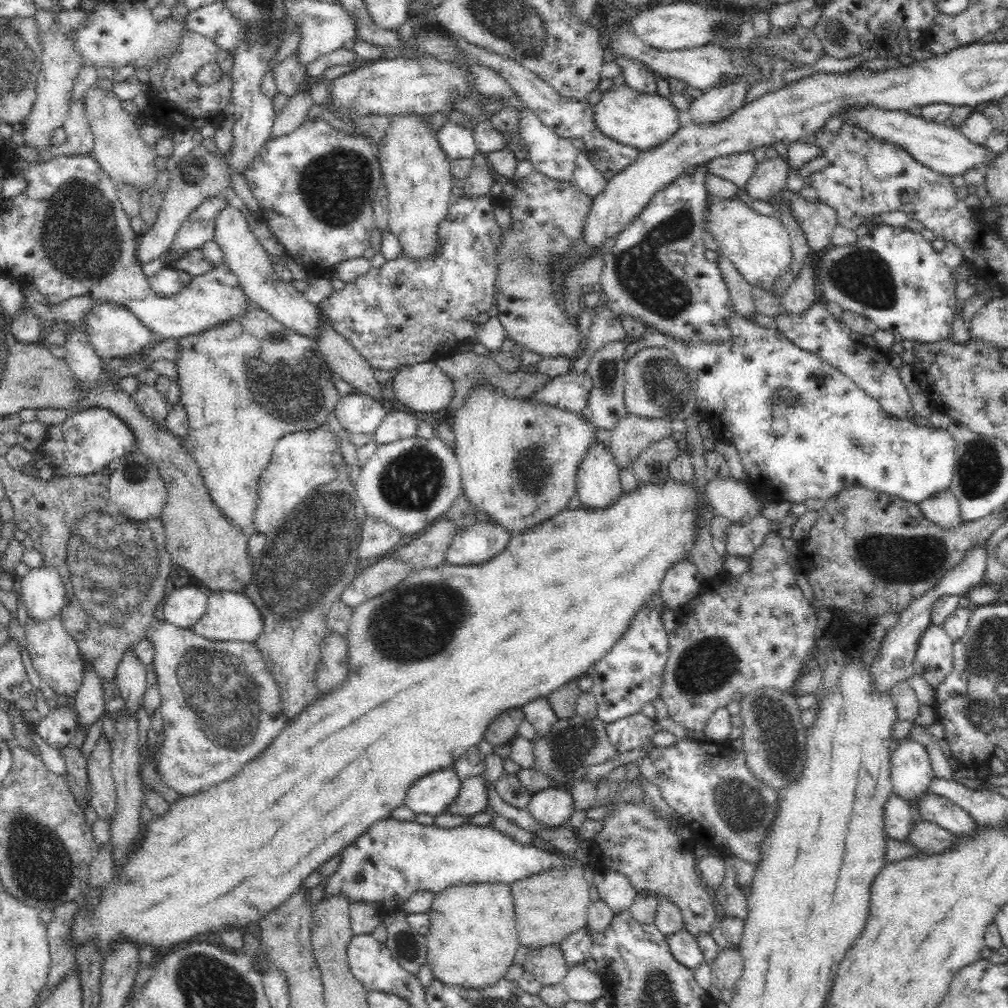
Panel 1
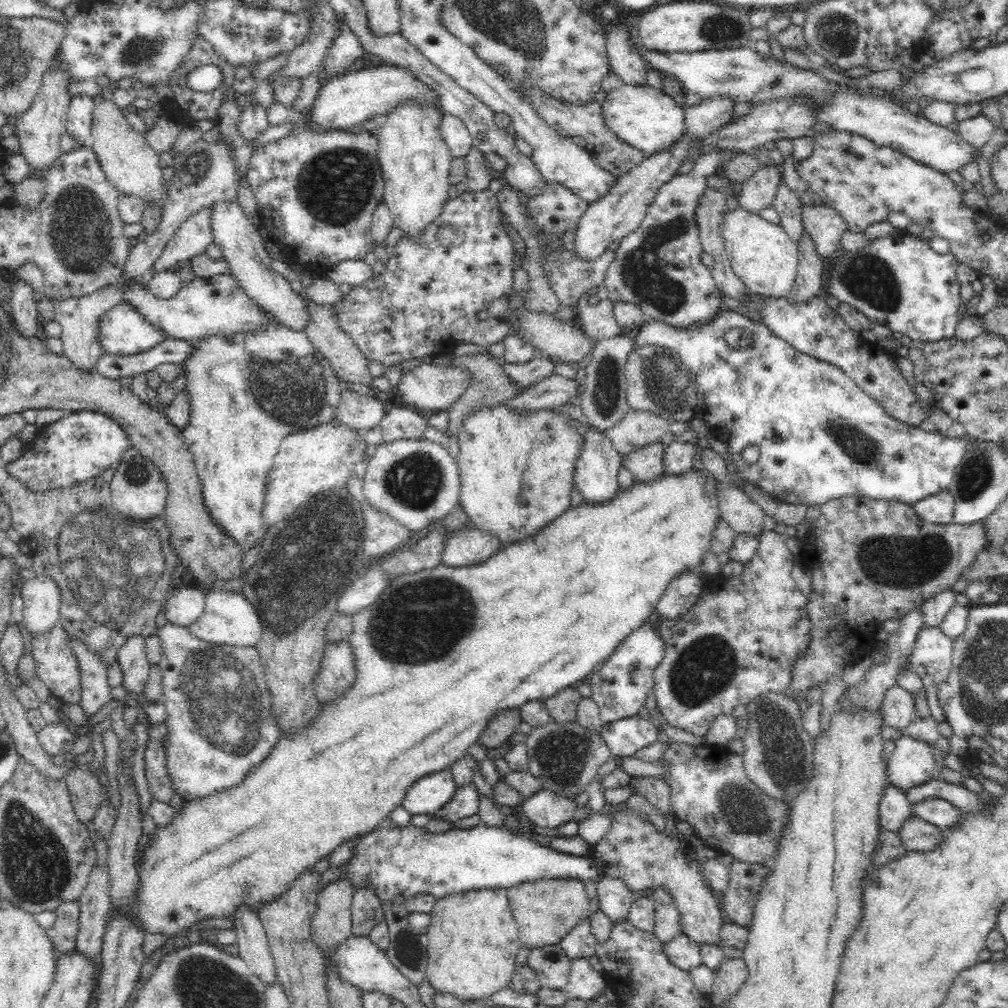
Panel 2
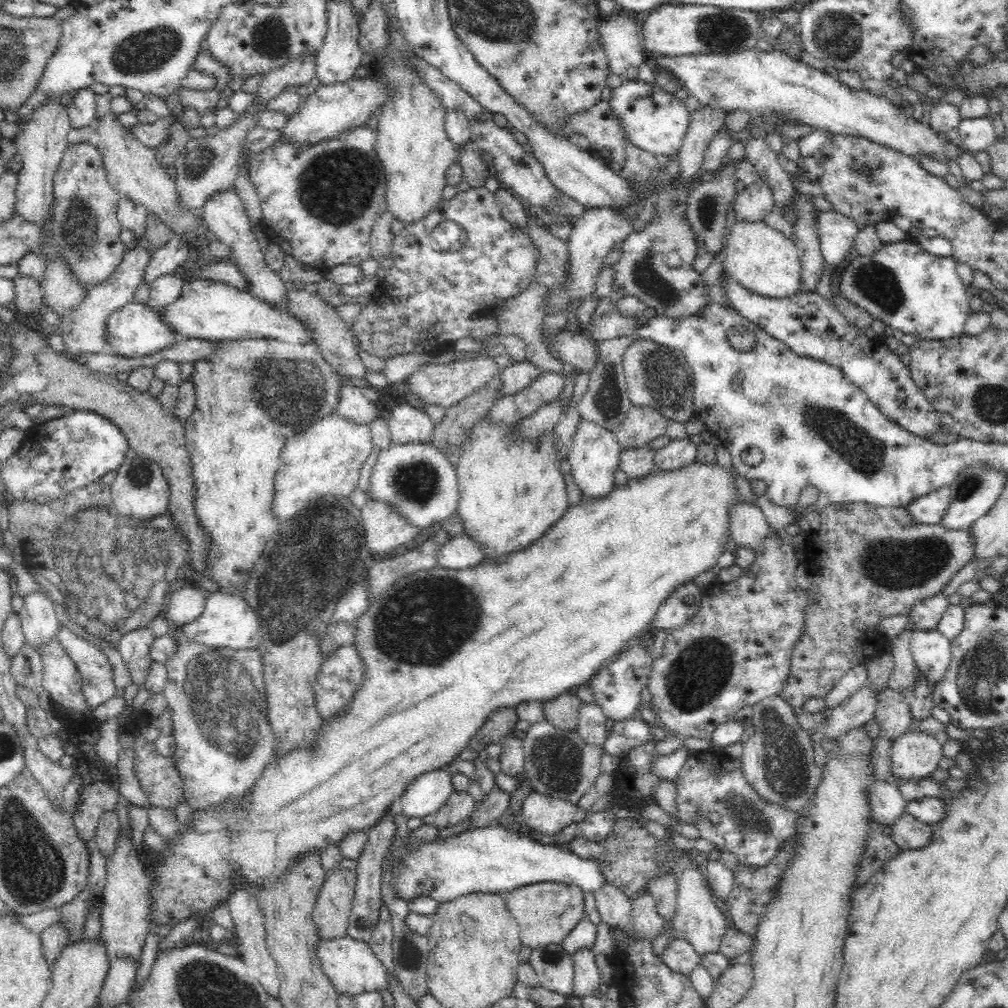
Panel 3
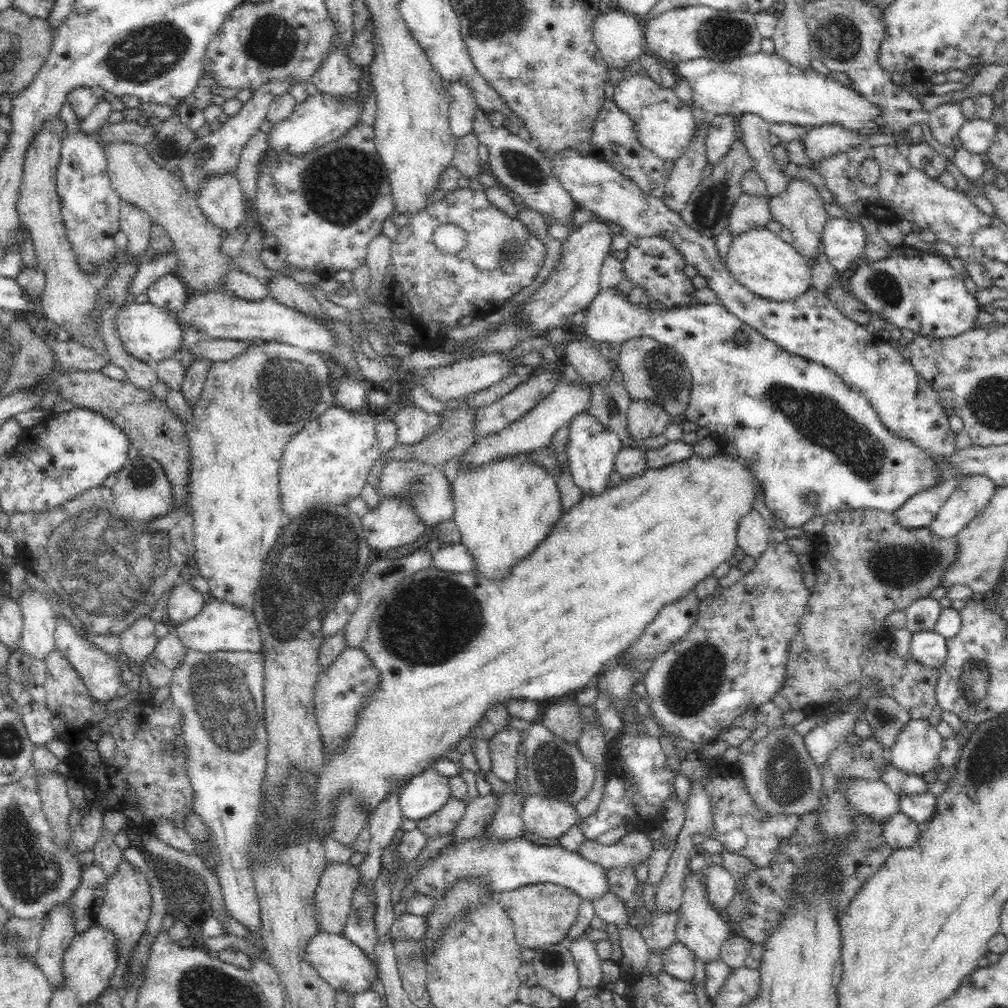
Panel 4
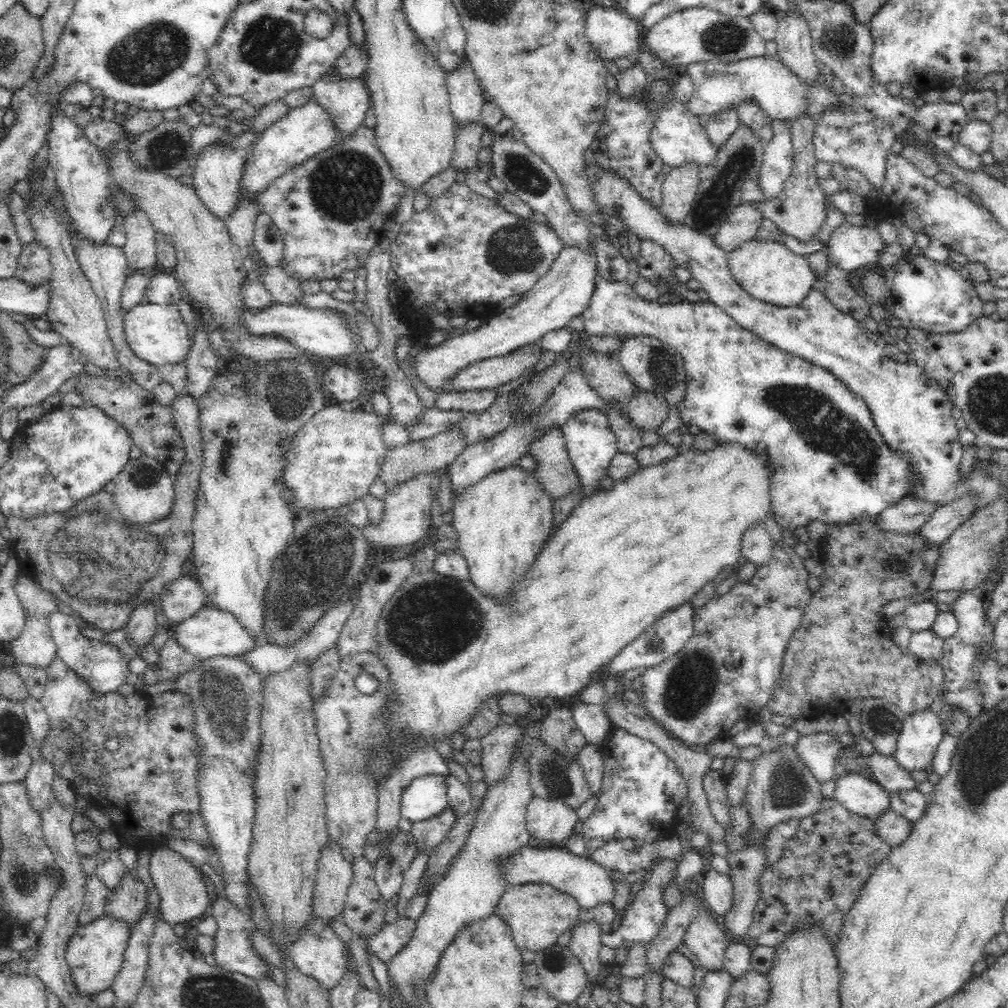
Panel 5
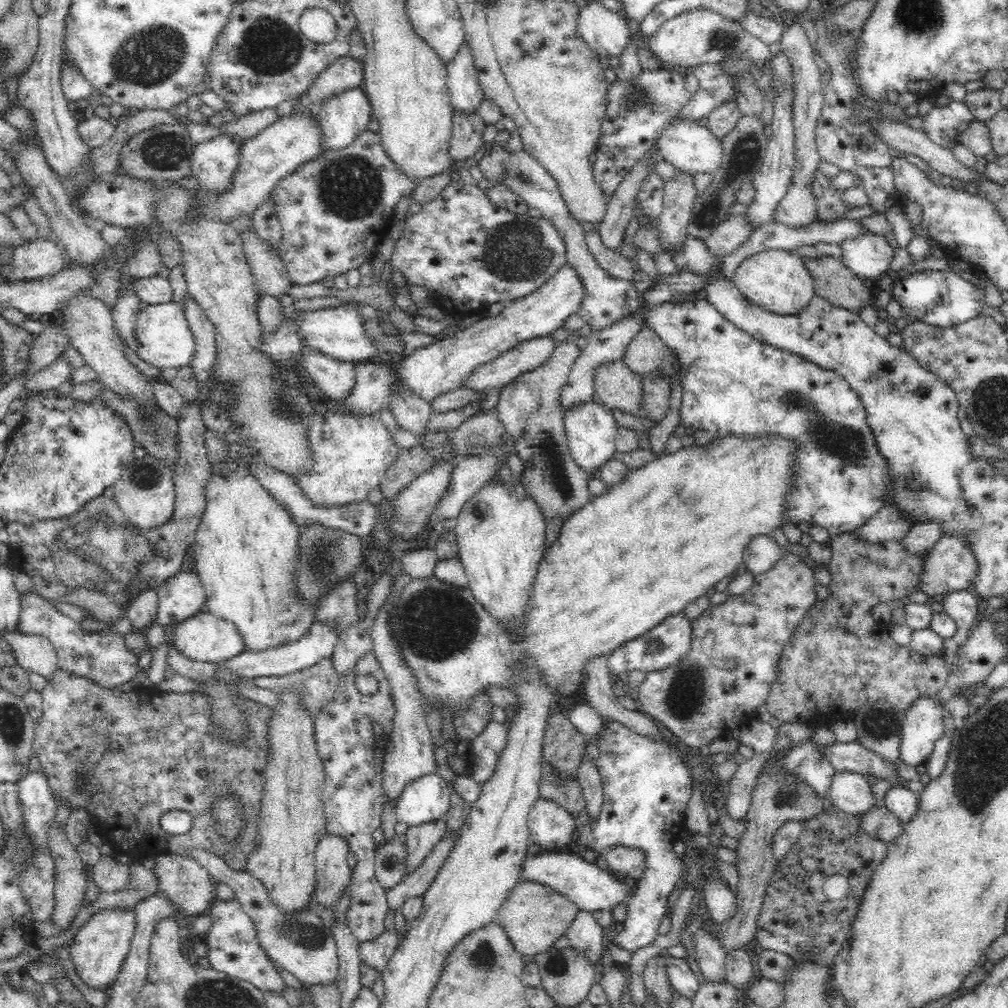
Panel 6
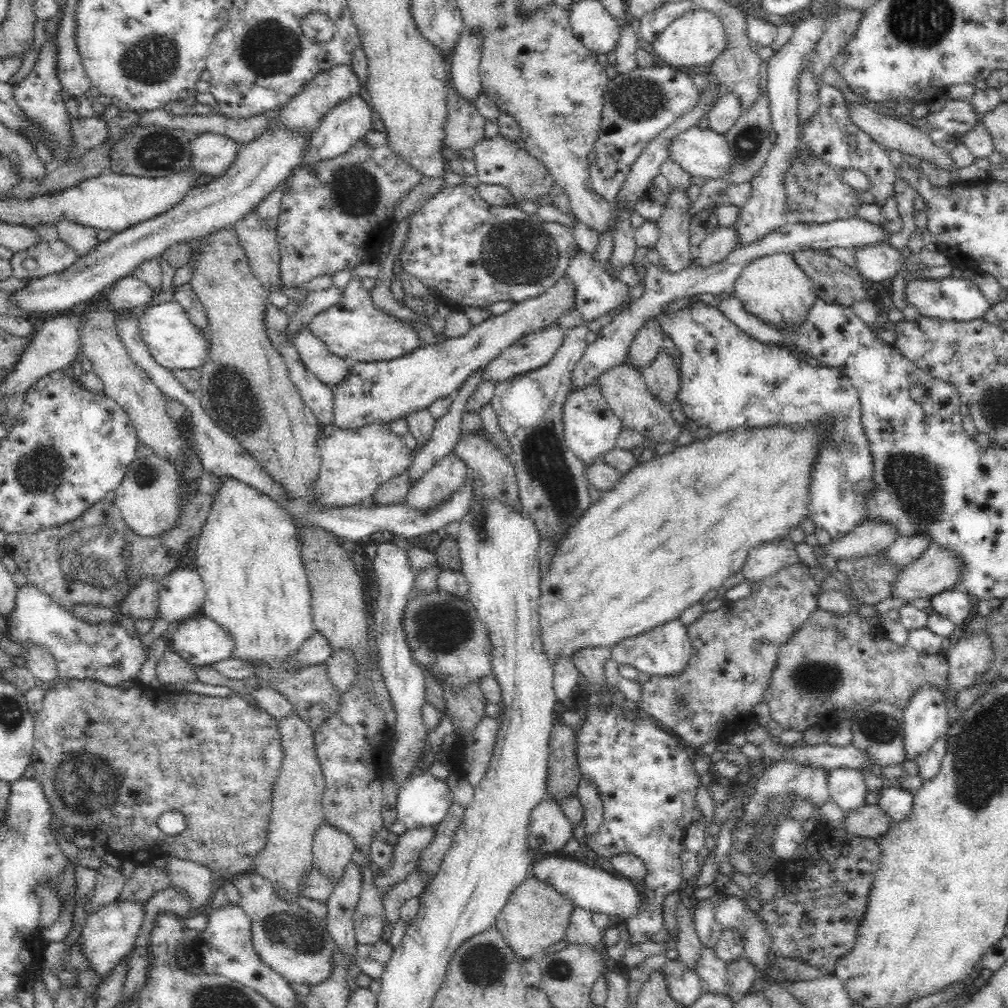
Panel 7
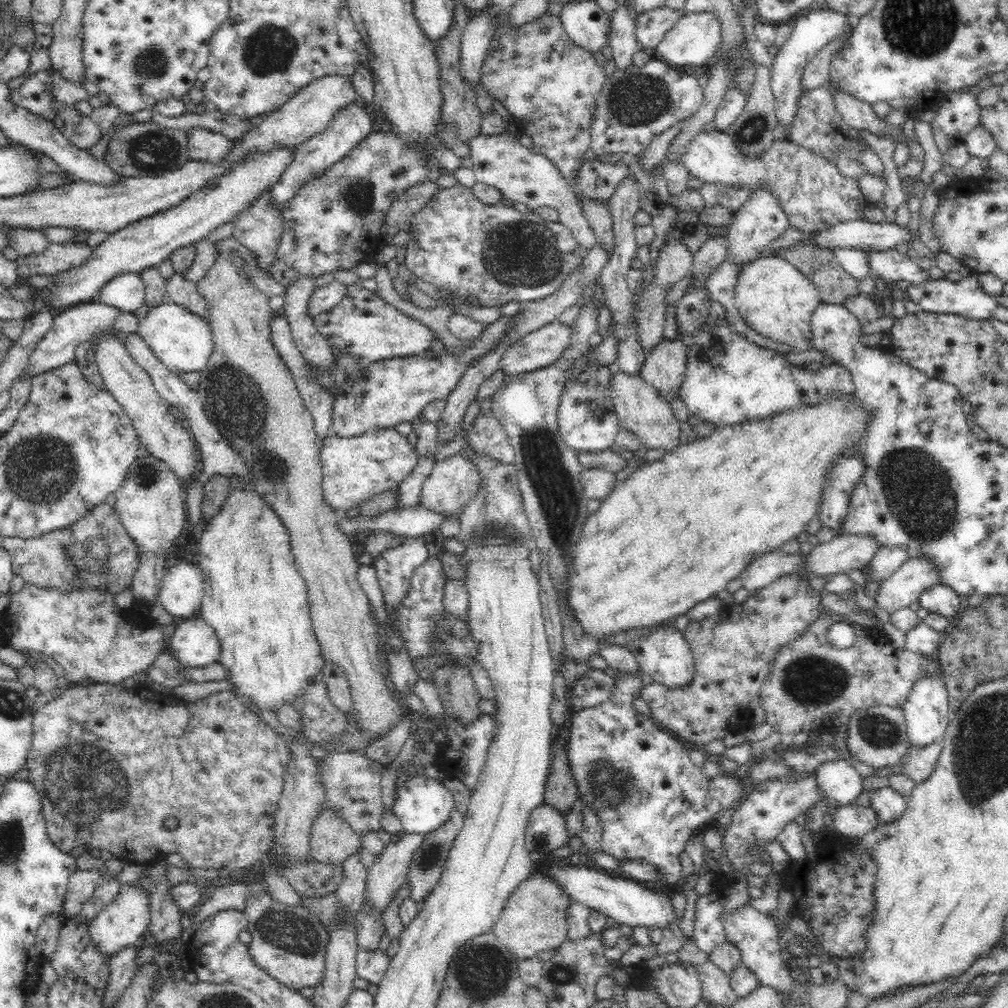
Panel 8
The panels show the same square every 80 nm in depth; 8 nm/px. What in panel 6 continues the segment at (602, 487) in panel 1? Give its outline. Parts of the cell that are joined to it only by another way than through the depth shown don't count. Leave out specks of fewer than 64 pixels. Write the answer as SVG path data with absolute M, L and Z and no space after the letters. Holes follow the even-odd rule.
M596 396L588 401L570 406L563 412L567 445L578 467L593 477L594 472L612 459L616 452L616 437L619 426L612 410L608 409Z

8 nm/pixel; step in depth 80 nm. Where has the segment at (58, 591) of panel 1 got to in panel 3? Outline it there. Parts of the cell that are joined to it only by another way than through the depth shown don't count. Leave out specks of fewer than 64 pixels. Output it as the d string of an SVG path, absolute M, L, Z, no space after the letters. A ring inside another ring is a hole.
M48 591L30 592L24 596L19 616L24 644L36 650L49 643L61 626L54 613L54 606L50 602Z

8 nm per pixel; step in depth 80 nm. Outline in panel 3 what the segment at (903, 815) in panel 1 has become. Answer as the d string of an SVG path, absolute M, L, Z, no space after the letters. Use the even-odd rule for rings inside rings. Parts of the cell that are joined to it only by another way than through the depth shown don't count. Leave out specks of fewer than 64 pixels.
M875 780L866 786L866 797L871 809L871 821L892 827L905 814L906 800L896 785L888 781Z

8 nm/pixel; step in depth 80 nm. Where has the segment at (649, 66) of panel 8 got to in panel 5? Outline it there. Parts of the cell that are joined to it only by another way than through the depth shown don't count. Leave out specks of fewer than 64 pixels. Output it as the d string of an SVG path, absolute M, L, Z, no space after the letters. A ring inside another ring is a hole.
M672 76L660 79L651 77L648 90L640 92L640 96L623 96L617 88L614 92L609 92L604 118L596 140L590 146L594 151L598 169L608 169L616 176L628 179L638 195L656 209L661 208L663 199L664 163L652 148L650 136L657 119L657 108L678 99L673 89L676 80L677 78Z

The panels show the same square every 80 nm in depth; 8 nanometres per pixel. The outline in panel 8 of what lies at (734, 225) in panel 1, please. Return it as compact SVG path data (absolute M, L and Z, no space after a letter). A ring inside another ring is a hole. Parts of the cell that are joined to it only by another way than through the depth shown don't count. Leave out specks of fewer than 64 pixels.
M774 256L760 257L752 264L746 265L737 277L734 300L735 307L742 320L757 334L777 344L791 346L796 353L814 349L812 347L811 318L815 308L822 302L821 296L812 281L783 258Z

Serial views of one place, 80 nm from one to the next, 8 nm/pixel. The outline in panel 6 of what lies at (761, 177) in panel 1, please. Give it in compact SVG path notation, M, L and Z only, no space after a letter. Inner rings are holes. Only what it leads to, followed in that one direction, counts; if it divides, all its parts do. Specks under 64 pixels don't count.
M744 215L733 216L718 224L703 241L708 253L721 258L744 244L750 234L752 234L752 227L744 219Z

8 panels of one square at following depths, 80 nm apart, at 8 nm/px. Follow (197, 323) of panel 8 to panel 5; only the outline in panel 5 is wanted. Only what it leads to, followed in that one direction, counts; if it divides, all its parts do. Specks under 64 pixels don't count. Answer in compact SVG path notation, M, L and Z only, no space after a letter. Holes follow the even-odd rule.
M137 304L124 314L124 331L130 349L136 357L152 365L180 364L186 362L192 348L189 329L177 305Z

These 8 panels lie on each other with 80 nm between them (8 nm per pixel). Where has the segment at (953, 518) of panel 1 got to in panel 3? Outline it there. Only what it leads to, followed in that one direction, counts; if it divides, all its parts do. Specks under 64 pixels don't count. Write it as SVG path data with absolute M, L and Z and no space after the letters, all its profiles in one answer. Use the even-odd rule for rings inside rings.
M944 486L908 502L905 507L914 523L938 524L950 504L950 498L950 487Z

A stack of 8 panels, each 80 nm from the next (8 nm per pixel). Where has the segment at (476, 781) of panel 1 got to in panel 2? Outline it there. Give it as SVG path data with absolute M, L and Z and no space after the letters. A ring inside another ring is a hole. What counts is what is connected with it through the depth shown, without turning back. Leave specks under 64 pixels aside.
M470 783L457 787L450 802L444 804L436 813L430 814L429 818L431 820L438 818L453 823L468 816L476 815L478 810L478 791L476 791L476 785Z

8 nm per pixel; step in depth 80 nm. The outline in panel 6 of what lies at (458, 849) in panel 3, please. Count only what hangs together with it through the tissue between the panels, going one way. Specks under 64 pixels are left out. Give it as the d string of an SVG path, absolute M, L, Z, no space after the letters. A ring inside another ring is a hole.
M544 851L544 854L526 856L522 871L522 879L538 882L552 888L557 894L568 898L579 910L590 913L608 910L611 912L618 905L627 904L630 900L630 888L621 878L610 874L609 870L597 861L592 864L585 862L574 854L564 852L559 854L553 851Z

